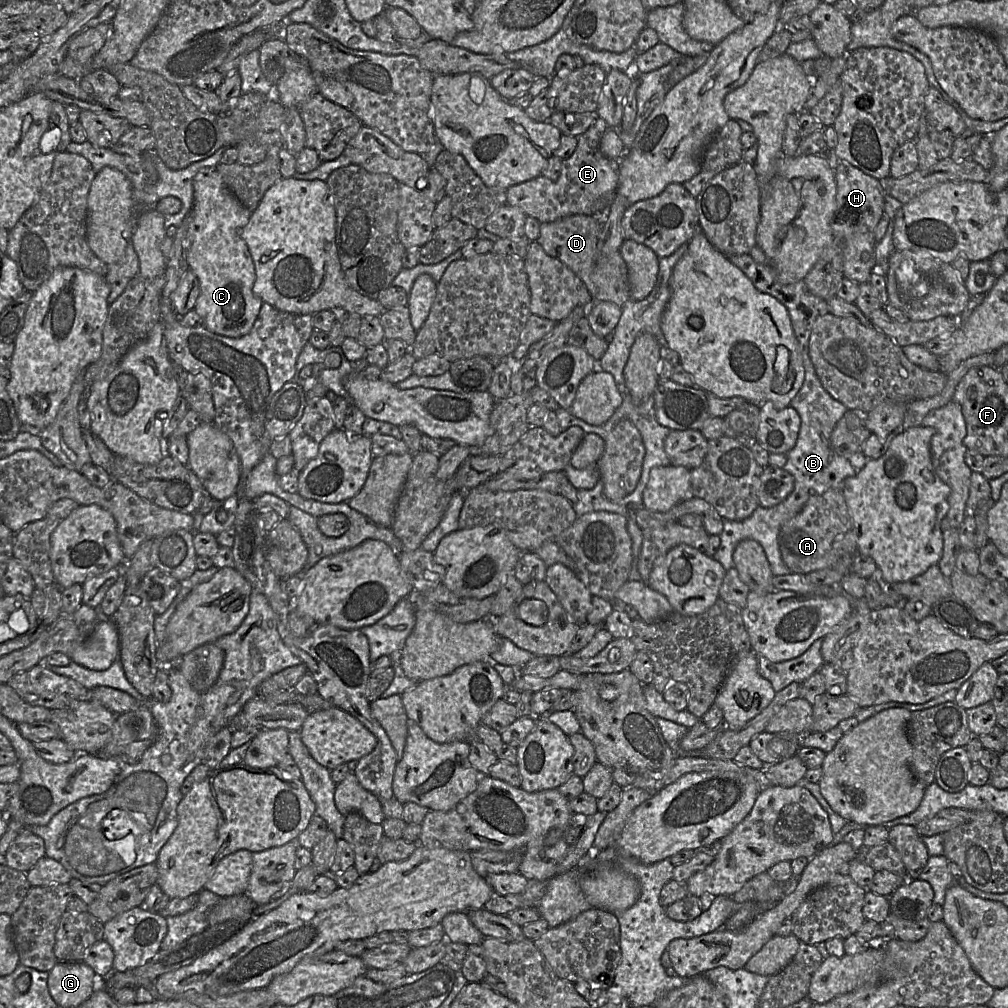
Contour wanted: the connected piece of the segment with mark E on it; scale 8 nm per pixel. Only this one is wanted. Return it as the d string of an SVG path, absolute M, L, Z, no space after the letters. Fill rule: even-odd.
M596 117L590 127L577 137L577 147L569 158L563 160L557 180L540 175L510 186L505 190L506 204L520 208L540 223L574 214L598 217L600 213L606 213L608 217L610 205L617 194L619 159L607 158L600 150L600 140L607 129L606 121Z

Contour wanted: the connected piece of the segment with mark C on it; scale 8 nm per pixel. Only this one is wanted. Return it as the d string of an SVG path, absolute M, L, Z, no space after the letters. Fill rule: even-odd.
M202 168L193 179L194 201L184 248L190 270L200 282L200 294L194 310L209 331L240 338L248 334L264 303L253 293L255 266L240 232L252 212L226 187L215 168Z

